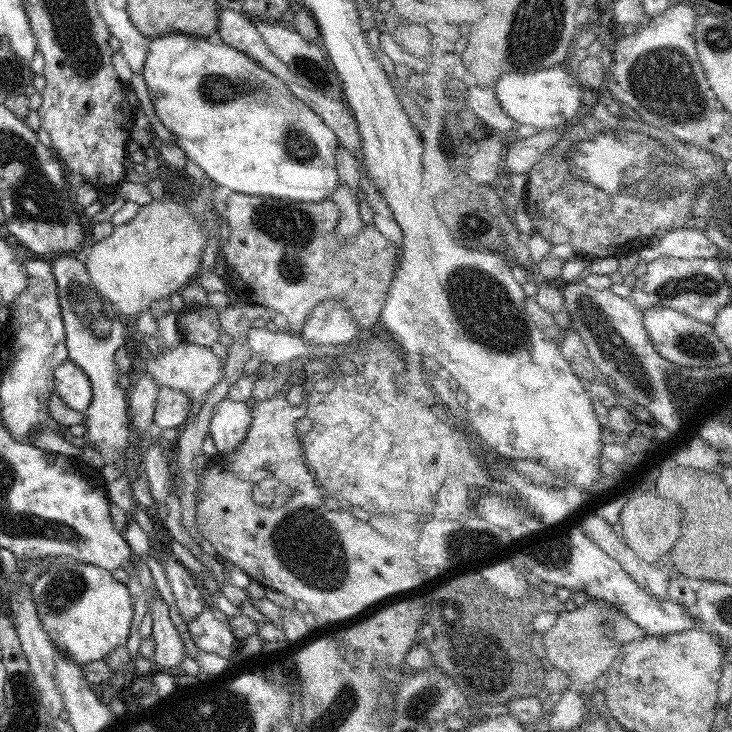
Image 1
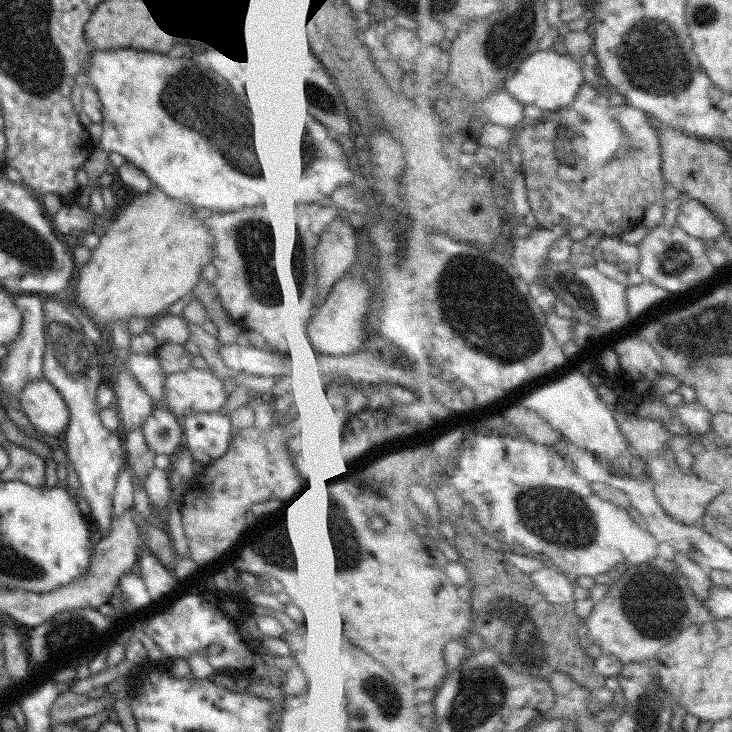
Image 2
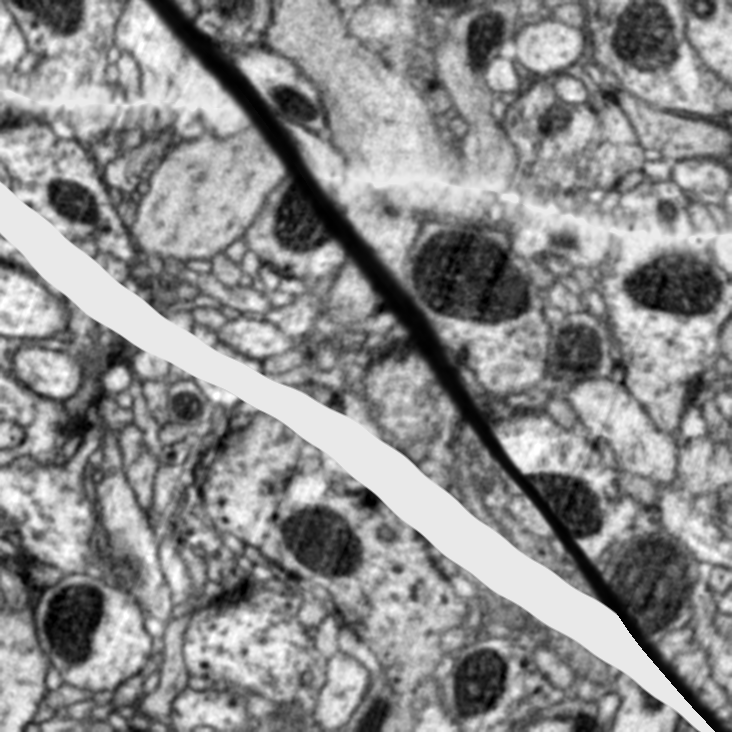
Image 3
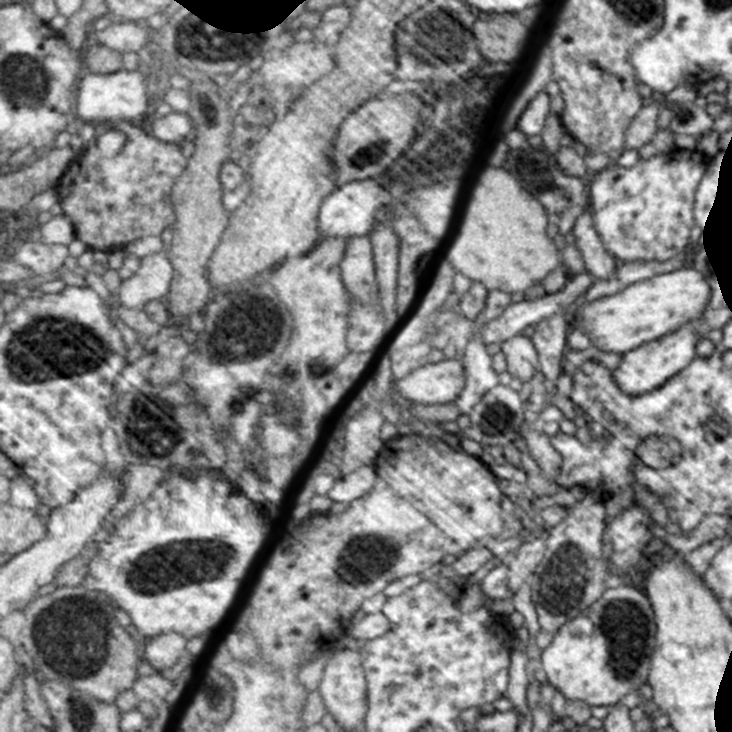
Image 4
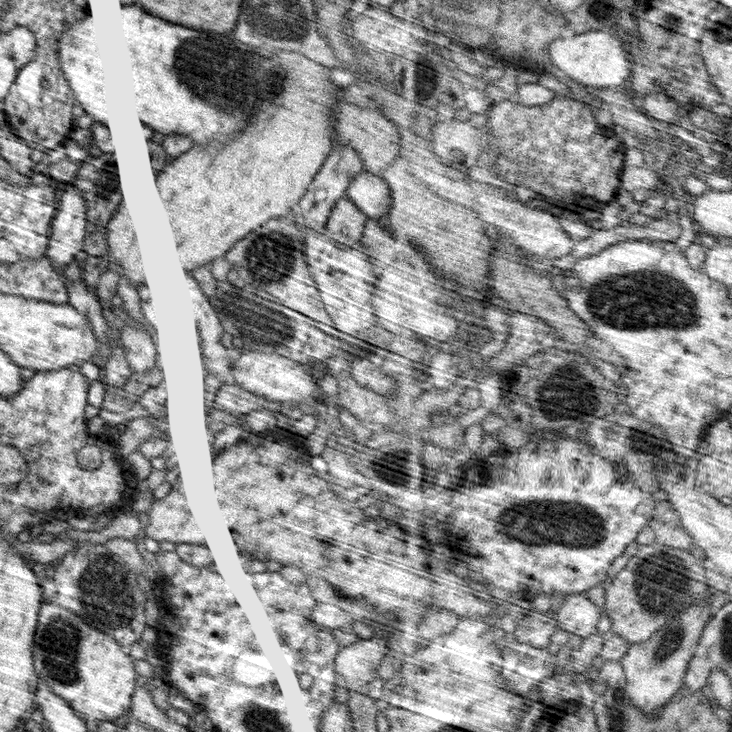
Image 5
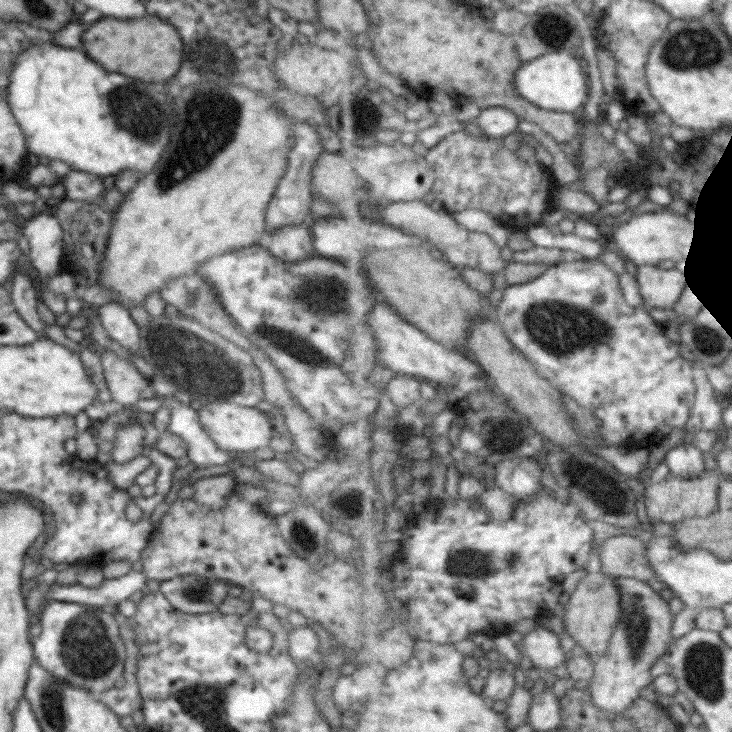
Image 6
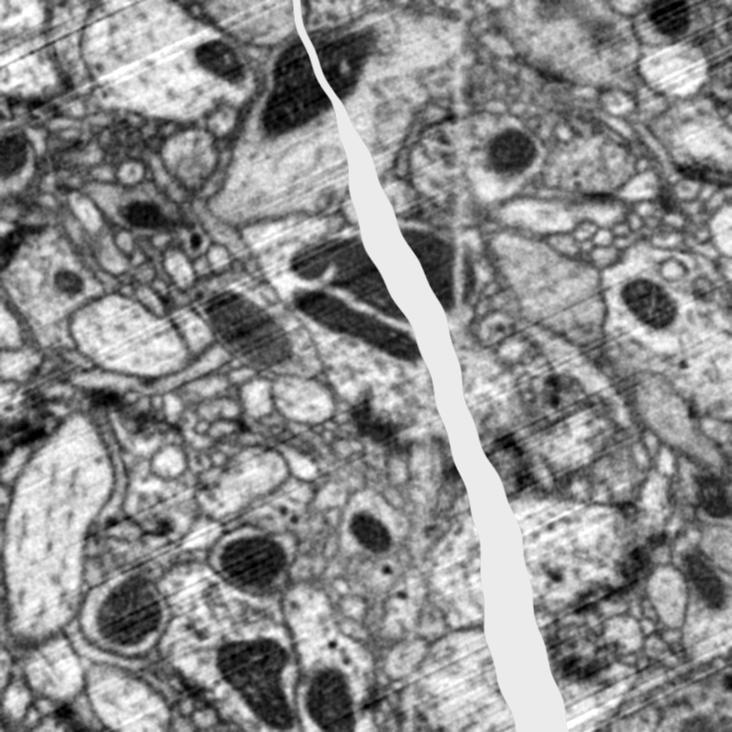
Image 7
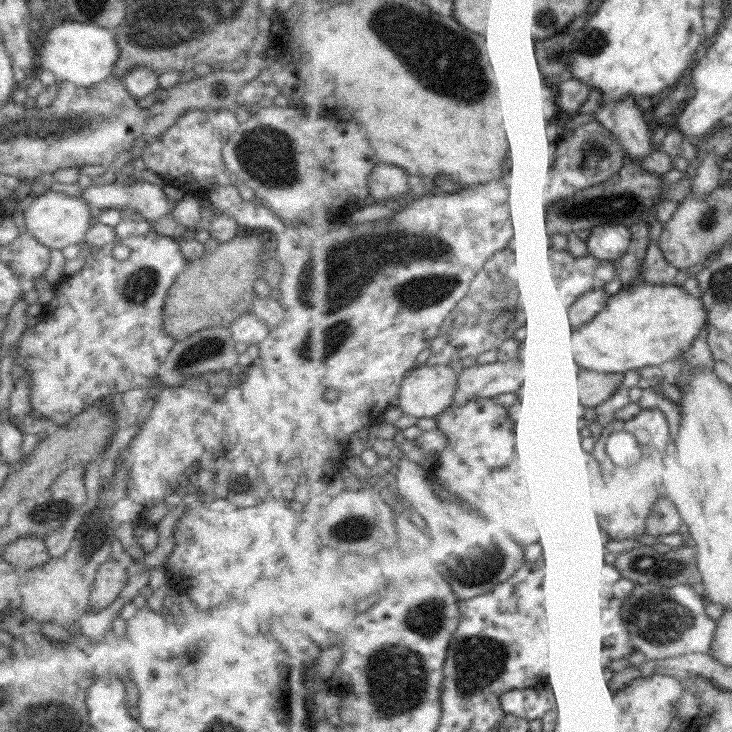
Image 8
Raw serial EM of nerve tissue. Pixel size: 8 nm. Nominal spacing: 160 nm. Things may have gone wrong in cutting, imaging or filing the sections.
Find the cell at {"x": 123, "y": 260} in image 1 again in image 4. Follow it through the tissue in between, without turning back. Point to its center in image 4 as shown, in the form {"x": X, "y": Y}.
{"x": 482, "y": 221}

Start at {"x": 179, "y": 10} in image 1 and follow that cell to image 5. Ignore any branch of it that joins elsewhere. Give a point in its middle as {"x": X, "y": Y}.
{"x": 200, "y": 4}

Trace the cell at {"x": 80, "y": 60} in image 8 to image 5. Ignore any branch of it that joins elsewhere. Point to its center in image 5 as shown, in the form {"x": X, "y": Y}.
{"x": 598, "y": 59}

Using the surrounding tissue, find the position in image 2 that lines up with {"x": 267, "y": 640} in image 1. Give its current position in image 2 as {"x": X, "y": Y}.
{"x": 247, "y": 618}

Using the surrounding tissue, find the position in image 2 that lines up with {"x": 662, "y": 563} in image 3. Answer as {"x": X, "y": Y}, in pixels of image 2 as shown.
{"x": 667, "y": 574}

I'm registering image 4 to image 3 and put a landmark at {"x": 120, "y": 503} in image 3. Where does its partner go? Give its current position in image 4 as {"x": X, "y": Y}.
{"x": 574, "y": 514}

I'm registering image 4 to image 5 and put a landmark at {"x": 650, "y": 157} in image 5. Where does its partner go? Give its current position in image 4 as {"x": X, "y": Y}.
{"x": 43, "y": 200}

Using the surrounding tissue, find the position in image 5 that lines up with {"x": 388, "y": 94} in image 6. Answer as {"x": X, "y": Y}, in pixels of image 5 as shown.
{"x": 450, "y": 59}

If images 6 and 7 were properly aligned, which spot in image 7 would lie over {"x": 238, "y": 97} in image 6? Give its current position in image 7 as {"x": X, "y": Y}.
{"x": 342, "y": 63}

